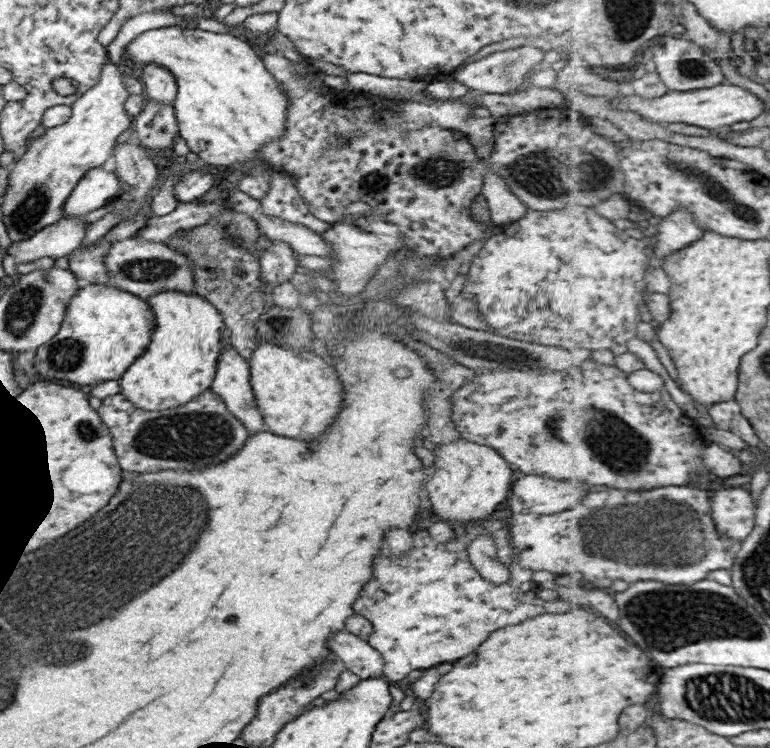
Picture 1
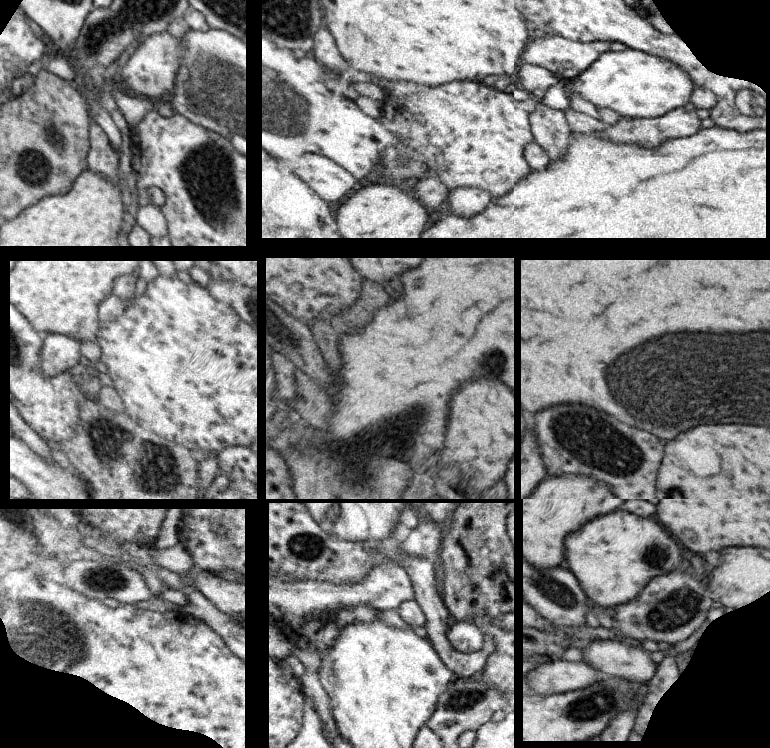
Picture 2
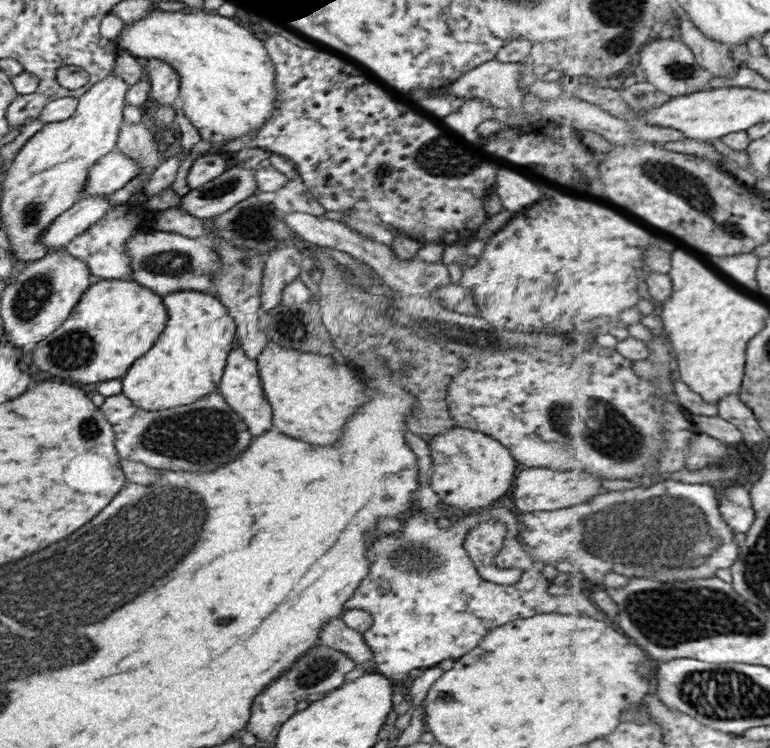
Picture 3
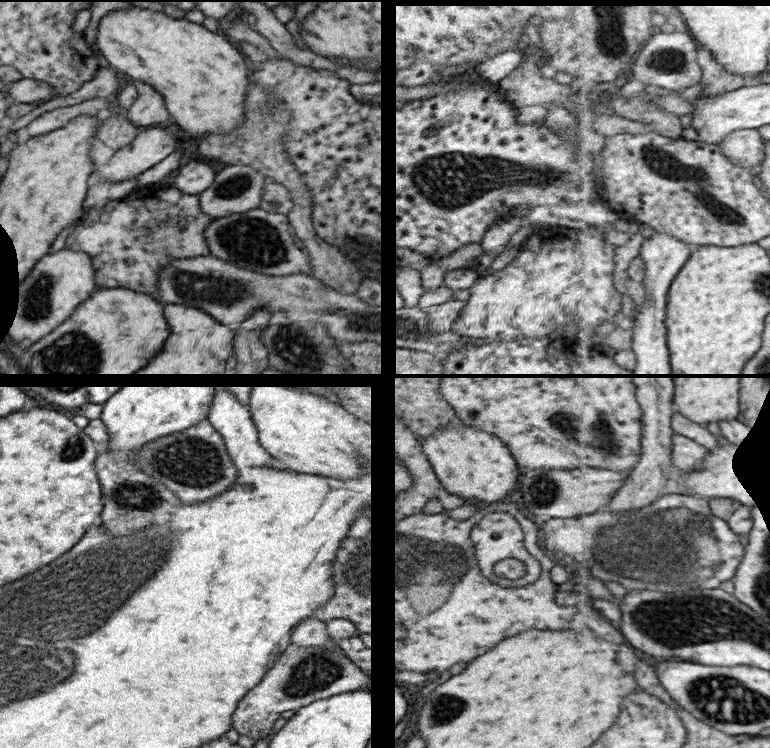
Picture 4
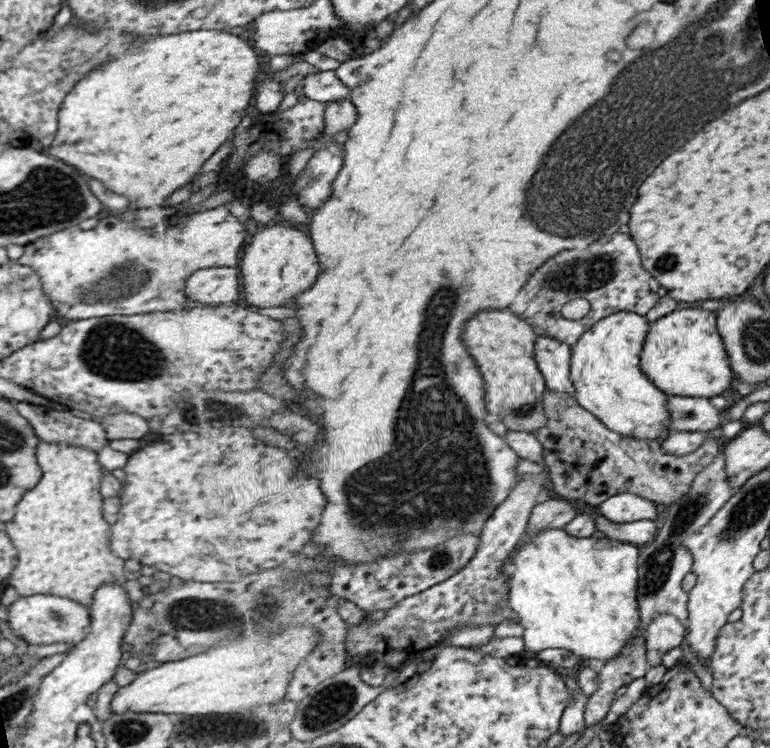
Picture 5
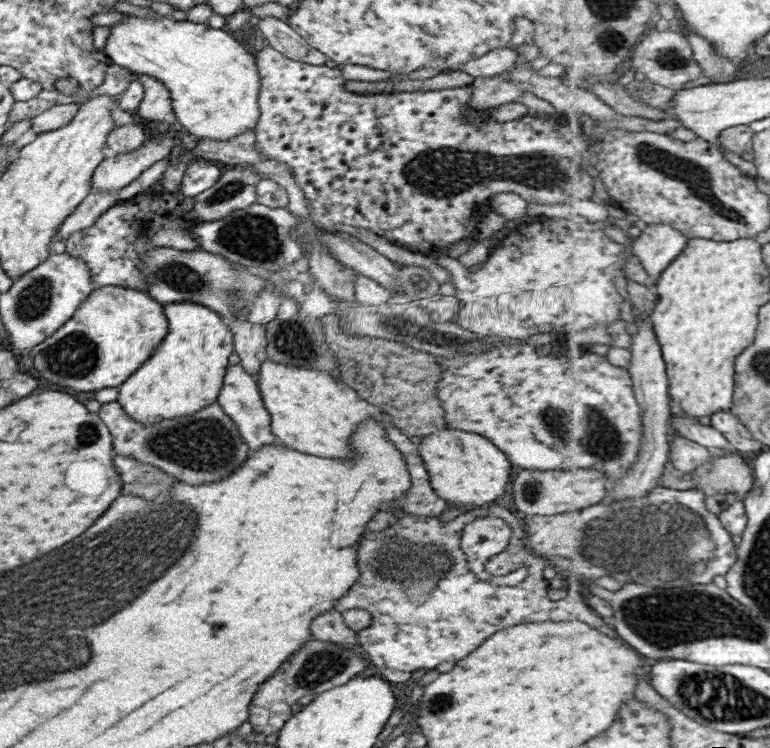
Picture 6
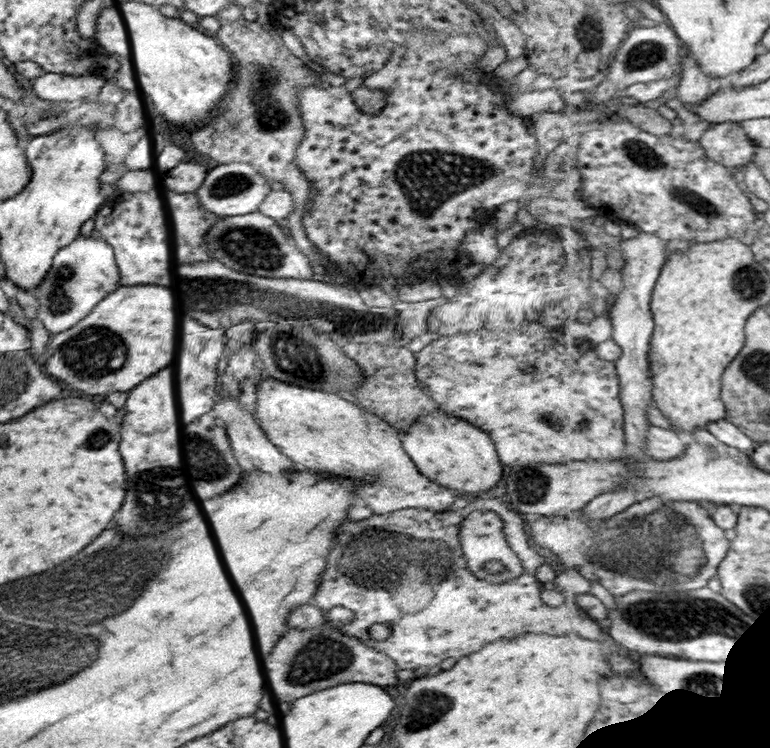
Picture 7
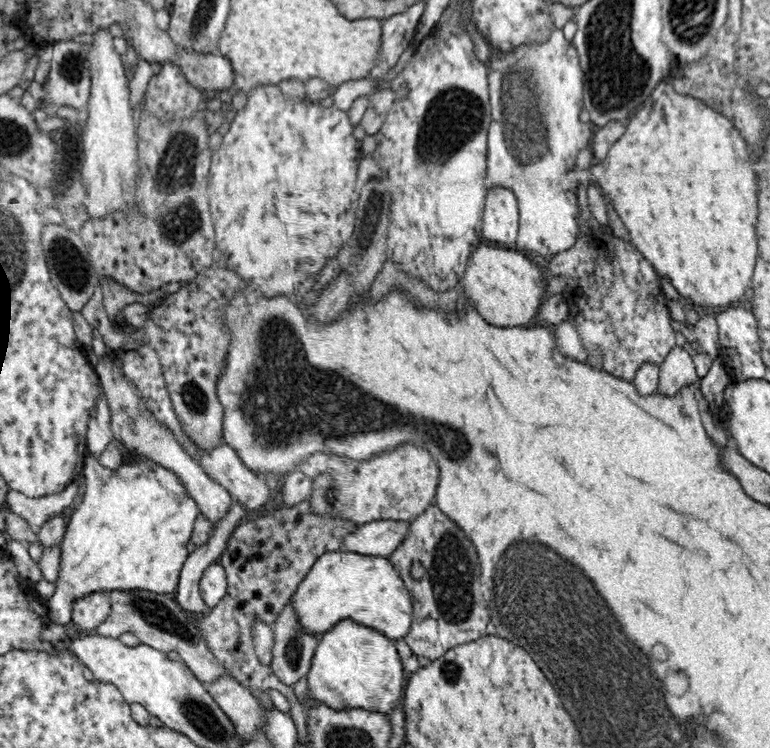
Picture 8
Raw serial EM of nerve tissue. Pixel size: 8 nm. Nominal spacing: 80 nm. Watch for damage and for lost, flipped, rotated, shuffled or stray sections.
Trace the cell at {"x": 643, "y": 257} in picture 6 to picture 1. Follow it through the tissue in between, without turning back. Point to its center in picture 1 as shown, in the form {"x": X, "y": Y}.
{"x": 678, "y": 232}

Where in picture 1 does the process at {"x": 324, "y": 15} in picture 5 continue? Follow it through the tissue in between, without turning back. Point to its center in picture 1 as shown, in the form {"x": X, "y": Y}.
{"x": 392, "y": 731}

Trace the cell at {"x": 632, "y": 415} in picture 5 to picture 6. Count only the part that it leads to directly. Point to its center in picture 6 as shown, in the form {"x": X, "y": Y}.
{"x": 185, "y": 374}

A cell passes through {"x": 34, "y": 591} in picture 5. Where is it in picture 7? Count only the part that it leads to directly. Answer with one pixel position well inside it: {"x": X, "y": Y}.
{"x": 707, "y": 293}

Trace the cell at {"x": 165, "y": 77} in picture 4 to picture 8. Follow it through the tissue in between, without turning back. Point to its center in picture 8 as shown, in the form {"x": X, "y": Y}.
{"x": 131, "y": 533}

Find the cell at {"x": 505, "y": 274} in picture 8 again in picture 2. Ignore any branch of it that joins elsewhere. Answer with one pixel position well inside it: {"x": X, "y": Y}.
{"x": 378, "y": 221}

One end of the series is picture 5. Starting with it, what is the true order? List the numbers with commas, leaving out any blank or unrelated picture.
5, 8, 2, 1, 3, 6, 4, 7

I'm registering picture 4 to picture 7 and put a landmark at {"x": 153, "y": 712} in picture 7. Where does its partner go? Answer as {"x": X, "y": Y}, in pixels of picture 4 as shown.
{"x": 127, "y": 727}

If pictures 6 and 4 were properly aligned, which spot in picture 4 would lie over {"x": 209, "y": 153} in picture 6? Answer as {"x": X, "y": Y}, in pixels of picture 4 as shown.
{"x": 205, "y": 154}

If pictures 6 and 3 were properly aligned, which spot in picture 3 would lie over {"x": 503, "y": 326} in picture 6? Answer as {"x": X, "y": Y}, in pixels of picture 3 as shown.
{"x": 509, "y": 316}

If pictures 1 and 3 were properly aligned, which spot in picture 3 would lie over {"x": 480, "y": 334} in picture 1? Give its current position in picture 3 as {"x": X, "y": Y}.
{"x": 486, "y": 325}

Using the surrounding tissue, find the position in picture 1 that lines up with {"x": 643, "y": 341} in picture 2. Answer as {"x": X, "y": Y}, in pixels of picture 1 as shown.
{"x": 196, "y": 545}

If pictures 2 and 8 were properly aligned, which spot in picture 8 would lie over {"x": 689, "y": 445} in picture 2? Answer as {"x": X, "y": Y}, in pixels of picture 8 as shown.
{"x": 506, "y": 651}

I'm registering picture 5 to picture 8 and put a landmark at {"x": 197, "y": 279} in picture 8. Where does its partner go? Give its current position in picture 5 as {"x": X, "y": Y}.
{"x": 323, "y": 575}

